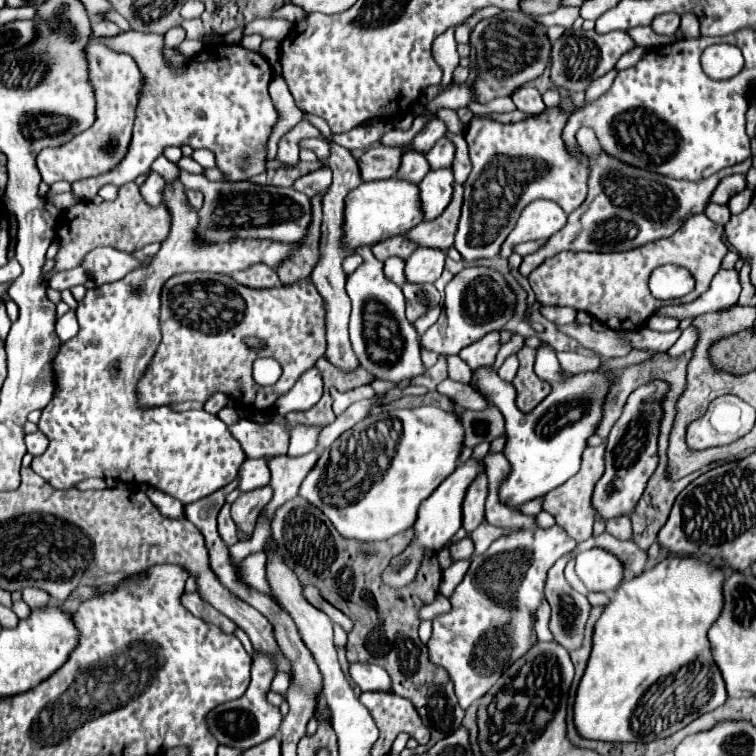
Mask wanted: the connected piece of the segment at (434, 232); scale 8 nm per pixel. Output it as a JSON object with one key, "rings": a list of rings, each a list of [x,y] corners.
{"rings":[[[455,184],[449,208],[445,208],[445,212],[437,220],[421,222],[413,230],[409,230],[405,236],[409,236],[411,240],[415,240],[421,246],[447,250],[449,246],[453,246],[453,236],[457,232],[461,204],[463,204],[463,186]]]}

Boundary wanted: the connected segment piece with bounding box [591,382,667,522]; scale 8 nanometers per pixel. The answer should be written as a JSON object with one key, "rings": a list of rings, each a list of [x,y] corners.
{"rings":[[[647,384],[637,388],[623,408],[621,418],[615,422],[605,452],[605,474],[595,484],[591,506],[597,512],[597,518],[611,520],[625,514],[631,514],[645,490],[653,468],[657,466],[657,428],[661,420],[661,398],[665,394],[665,384]]]}

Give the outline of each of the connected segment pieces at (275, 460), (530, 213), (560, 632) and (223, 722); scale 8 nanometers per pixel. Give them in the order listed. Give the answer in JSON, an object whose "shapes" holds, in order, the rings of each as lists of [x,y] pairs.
{"shapes":[[[[309,452],[309,454],[297,456],[297,458],[283,454],[283,456],[271,456],[265,460],[267,460],[267,466],[271,470],[269,484],[275,490],[275,496],[264,507],[264,512],[272,520],[278,508],[281,508],[287,500],[293,500],[297,496],[299,484],[303,482],[307,472],[317,462],[317,452]]],[[[535,200],[531,202],[519,216],[517,226],[507,236],[502,244],[500,256],[509,258],[513,253],[513,244],[527,242],[527,240],[541,240],[549,238],[559,232],[567,222],[567,214],[563,208],[553,200]]],[[[567,556],[559,558],[549,570],[545,596],[551,606],[551,632],[555,642],[561,642],[567,650],[575,650],[581,646],[585,618],[589,614],[589,602],[585,596],[577,594],[569,588],[563,578],[563,568],[569,562]]],[[[255,650],[253,664],[251,664],[251,684],[249,684],[247,692],[237,700],[215,706],[207,714],[209,730],[217,738],[219,744],[231,744],[235,748],[245,748],[247,750],[251,746],[257,746],[257,744],[273,738],[279,732],[283,716],[281,716],[279,708],[275,708],[273,704],[267,702],[267,692],[271,690],[271,682],[275,678],[275,674],[277,674],[275,654]]]]}

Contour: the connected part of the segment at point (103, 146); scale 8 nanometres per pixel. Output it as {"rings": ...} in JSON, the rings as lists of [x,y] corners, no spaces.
{"rings":[[[87,44],[87,80],[95,92],[95,122],[85,132],[73,136],[57,148],[43,148],[37,154],[37,168],[43,176],[43,182],[53,184],[59,180],[81,180],[97,176],[115,168],[127,152],[131,140],[131,128],[135,120],[135,108],[139,104],[145,78],[137,68],[137,62],[129,54],[117,54],[103,44]]]}

